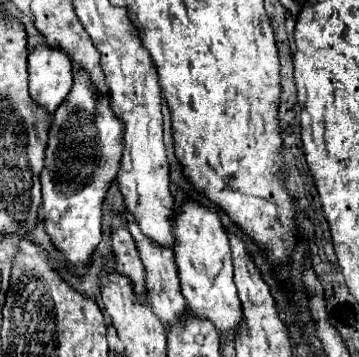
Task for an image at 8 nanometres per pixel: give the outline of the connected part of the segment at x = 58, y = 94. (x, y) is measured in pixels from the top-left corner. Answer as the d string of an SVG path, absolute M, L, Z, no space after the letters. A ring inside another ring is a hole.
M36 46L28 56L28 74L32 100L54 114L72 88L72 62L60 50Z

